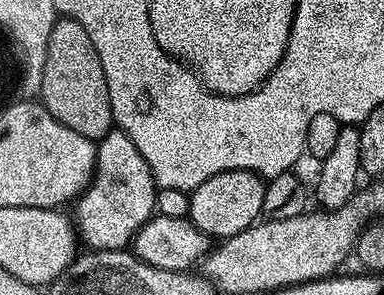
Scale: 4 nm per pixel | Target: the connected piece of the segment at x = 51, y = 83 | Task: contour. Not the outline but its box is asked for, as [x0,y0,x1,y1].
[38,17,114,143]

